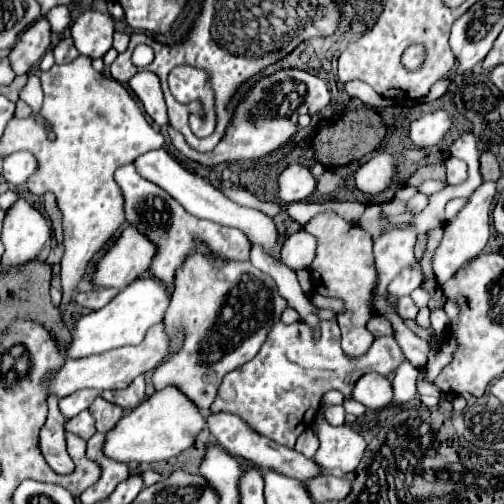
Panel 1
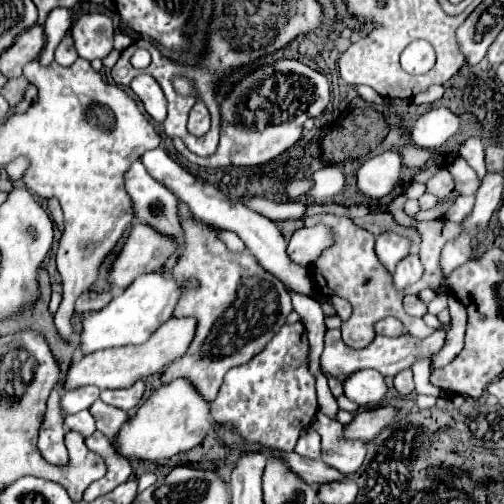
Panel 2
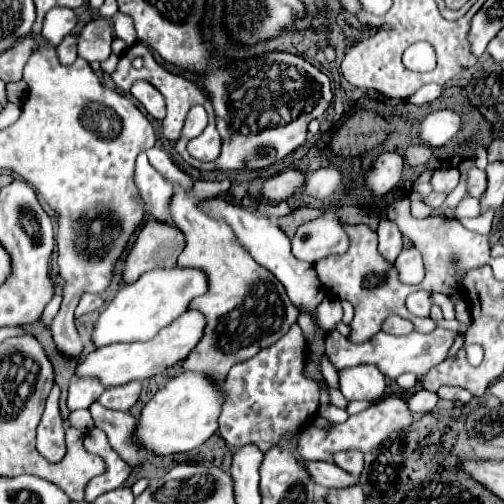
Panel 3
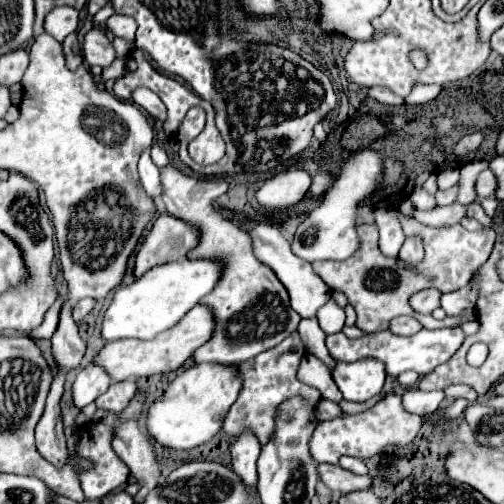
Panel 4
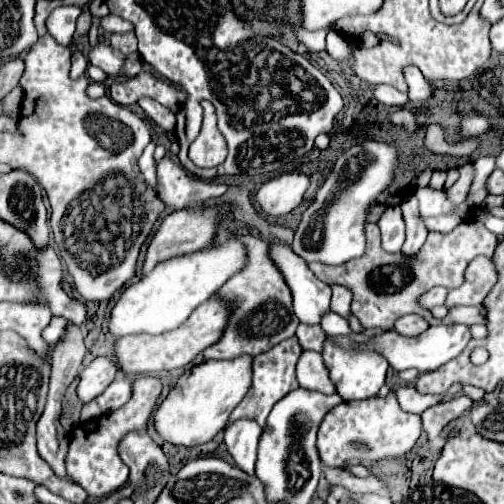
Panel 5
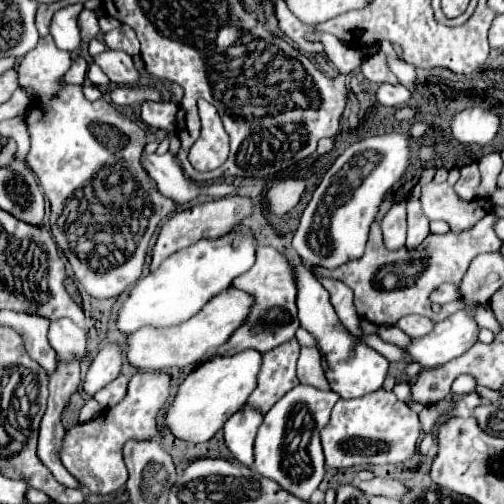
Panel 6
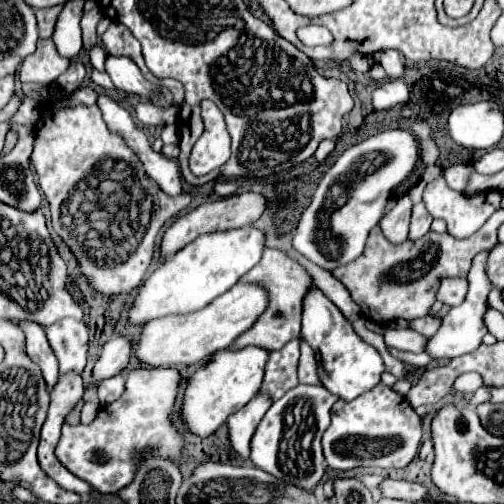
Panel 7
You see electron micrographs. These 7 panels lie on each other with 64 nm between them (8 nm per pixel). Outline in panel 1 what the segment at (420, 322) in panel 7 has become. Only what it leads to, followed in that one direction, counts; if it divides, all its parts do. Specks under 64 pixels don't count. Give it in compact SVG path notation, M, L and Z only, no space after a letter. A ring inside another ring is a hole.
M374 316L374 318L368 322L368 330L370 330L374 336L394 336L392 322L390 322L390 320L384 320L384 316Z

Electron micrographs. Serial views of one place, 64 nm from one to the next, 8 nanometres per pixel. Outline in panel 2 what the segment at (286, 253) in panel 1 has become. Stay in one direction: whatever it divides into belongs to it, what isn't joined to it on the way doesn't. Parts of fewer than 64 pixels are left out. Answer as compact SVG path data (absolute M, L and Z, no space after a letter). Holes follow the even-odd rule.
M316 224L312 228L304 226L292 234L288 242L288 254L292 256L292 260L296 260L296 264L310 266L316 260L316 256L320 256L332 244L334 244L332 228L324 224Z

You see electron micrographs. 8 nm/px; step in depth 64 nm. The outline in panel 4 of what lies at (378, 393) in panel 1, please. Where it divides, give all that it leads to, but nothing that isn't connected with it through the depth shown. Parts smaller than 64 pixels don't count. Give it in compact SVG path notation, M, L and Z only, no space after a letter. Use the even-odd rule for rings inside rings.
M362 358L356 362L340 362L336 360L332 368L332 378L340 388L344 400L366 402L378 392L382 392L386 366L374 358Z

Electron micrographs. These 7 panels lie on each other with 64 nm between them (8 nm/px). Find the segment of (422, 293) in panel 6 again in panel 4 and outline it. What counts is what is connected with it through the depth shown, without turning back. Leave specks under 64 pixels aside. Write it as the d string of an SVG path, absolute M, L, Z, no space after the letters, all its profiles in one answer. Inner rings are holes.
M402 218L402 226L406 234L420 234L424 240L424 258L416 268L408 268L398 258L388 258L378 248L378 228L376 224L362 224L358 226L360 232L360 252L356 256L342 260L342 262L314 262L314 272L332 288L346 294L348 302L356 310L356 326L368 334L388 330L390 320L402 314L410 314L422 322L424 328L440 328L446 326L442 320L432 320L432 316L424 318L420 312L410 308L410 296L424 290L424 288L440 288L442 292L452 292L462 288L476 268L480 268L496 242L494 230L466 230L462 224L454 224L450 228L428 228L420 222Z

